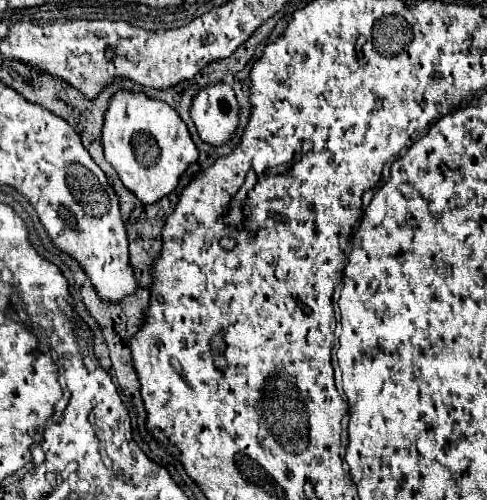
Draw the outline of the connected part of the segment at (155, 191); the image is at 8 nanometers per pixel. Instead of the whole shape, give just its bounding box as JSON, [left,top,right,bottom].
[102,90,198,204]

